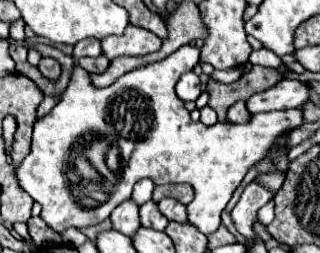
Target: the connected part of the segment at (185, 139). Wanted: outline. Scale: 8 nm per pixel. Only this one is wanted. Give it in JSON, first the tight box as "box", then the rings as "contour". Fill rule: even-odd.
{"box":[16,45,304,235],"contour":[[[184,45],[164,61],[132,69],[104,89],[94,87],[82,67],[74,69],[62,99],[46,117],[34,123],[32,151],[16,171],[22,189],[26,189],[30,197],[42,205],[40,217],[48,227],[56,233],[64,233],[70,227],[98,225],[110,217],[114,207],[130,199],[136,181],[150,177],[156,185],[190,183],[194,187],[194,199],[186,206],[188,221],[204,235],[218,229],[220,213],[228,205],[246,171],[268,151],[276,135],[304,123],[304,111],[284,109],[258,113],[244,125],[216,123],[206,127],[200,121],[194,123],[174,87],[186,71],[192,71],[198,57],[198,47]],[[84,133],[96,133],[102,139],[112,139],[120,149],[122,177],[116,181],[116,189],[108,191],[106,197],[102,197],[102,191],[94,191],[96,195],[72,191],[72,181],[68,177],[68,153],[72,153],[72,145],[76,145]]]}

